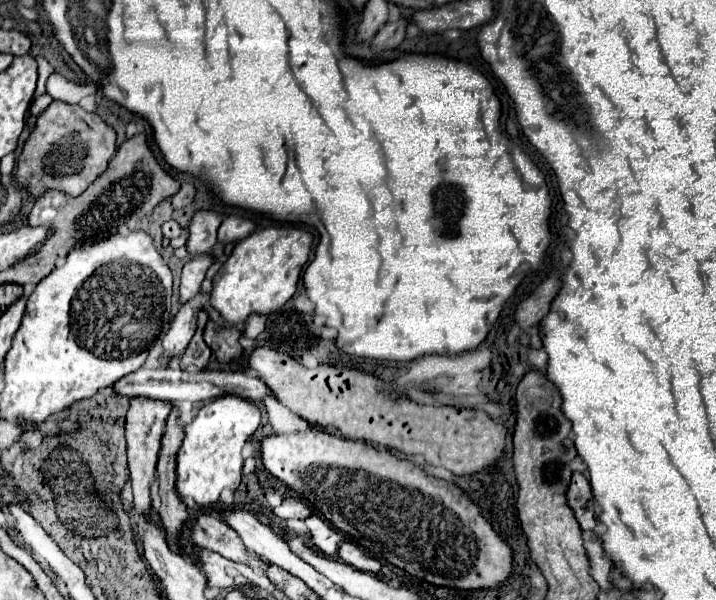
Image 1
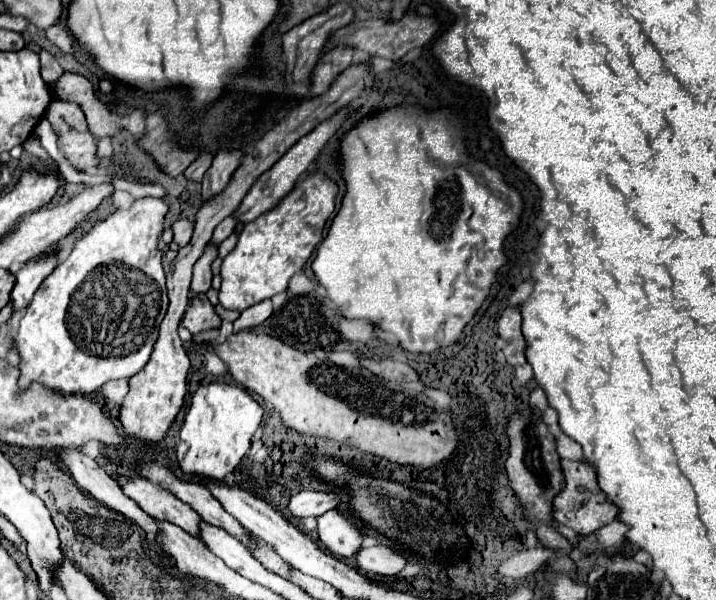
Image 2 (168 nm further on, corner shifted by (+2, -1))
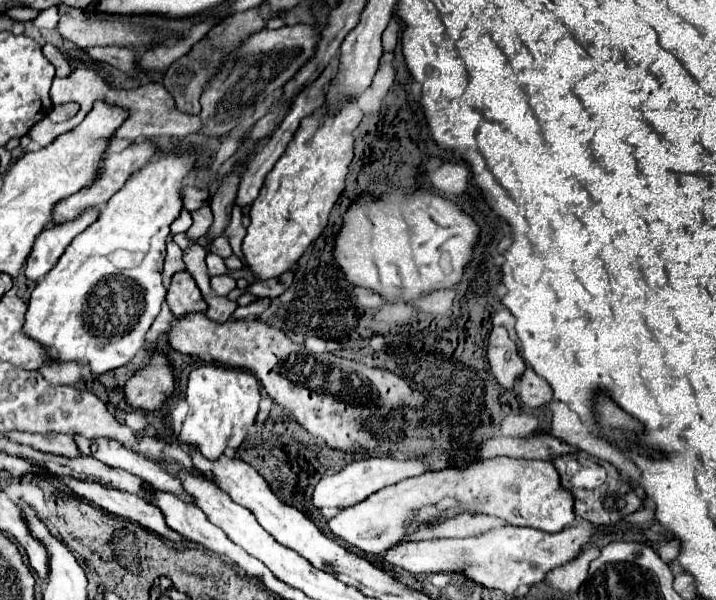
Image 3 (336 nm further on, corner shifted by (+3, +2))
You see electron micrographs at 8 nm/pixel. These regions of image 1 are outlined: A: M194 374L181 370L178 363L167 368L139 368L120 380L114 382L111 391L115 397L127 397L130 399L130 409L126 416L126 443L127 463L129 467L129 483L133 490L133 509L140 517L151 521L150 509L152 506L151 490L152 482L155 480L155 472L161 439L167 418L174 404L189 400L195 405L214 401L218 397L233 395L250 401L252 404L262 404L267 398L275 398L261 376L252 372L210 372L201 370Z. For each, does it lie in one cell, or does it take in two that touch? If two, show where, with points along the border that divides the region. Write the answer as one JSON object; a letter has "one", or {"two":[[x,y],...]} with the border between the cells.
{"A":{"two":[[130,399],[133,396],[150,396],[158,399],[164,398],[173,404]]}}

